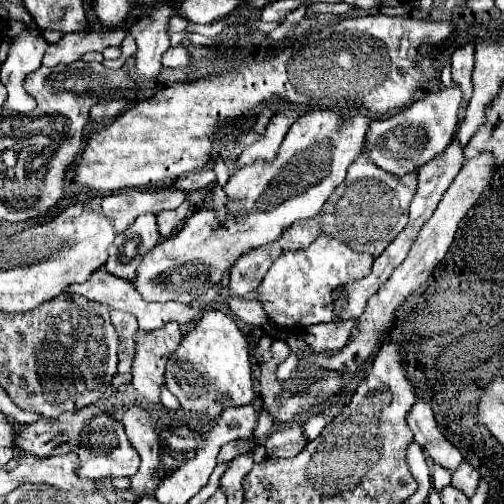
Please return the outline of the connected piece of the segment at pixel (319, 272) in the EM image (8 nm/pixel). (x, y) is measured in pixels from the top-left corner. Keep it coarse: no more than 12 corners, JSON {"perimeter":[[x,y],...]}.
{"perimeter":[[329,235],[273,261],[259,287],[273,323],[333,319],[331,291],[371,255]]}

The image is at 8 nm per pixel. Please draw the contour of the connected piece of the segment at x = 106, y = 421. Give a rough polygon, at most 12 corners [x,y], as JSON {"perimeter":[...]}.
{"perimeter":[[113,415],[83,427],[79,477],[131,477],[139,455]]}

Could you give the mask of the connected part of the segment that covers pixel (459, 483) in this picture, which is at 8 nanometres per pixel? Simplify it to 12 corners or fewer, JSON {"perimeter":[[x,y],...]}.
{"perimeter":[[461,461],[451,475],[451,485],[473,497],[479,471]]}

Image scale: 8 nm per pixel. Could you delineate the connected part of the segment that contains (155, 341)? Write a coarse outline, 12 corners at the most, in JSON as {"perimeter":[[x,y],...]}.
{"perimeter":[[179,323],[135,333],[133,387],[159,403]]}

